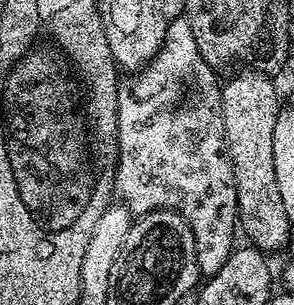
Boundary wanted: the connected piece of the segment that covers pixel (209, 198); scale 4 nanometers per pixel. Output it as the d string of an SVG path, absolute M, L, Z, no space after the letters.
M181 16L175 18L166 28L164 42L160 45L159 52L149 60L147 66L139 72L119 83L118 97L120 99L120 115L116 125L116 144L119 147L119 154L116 157L116 185L115 193L119 201L127 206L129 211L137 215L147 214L149 210L176 210L192 226L194 232L194 244L196 245L196 255L200 265L201 275L211 276L226 264L226 260L231 256L232 251L237 249L236 234L238 238L238 215L236 212L236 185L234 184L234 172L232 171L232 161L228 159L228 147L224 145L224 125L222 124L222 89L221 79L216 79L217 71L206 60L202 60L202 52L198 52L198 44L194 44L194 36L190 32L190 24L187 18Z

